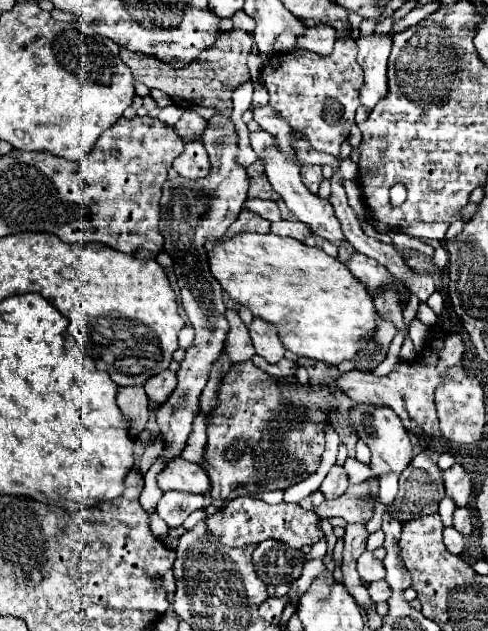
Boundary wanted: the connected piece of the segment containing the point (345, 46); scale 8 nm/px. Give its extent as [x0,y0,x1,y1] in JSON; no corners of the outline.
[261,37,363,159]

